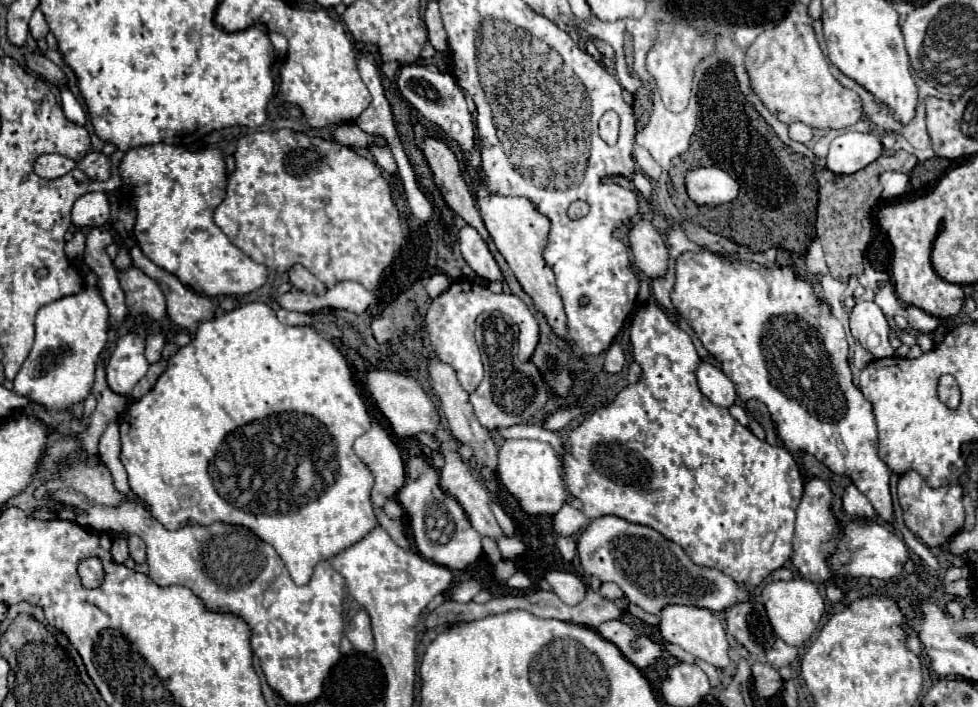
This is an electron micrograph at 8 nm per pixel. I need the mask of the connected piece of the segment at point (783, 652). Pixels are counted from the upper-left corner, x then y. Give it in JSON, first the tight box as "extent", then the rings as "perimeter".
{"extent":[767,640,797,670],"perimeter":[[[775,640],[775,644],[767,650],[767,664],[773,666],[775,670],[789,666],[797,658],[797,648],[787,646],[783,640]]]}

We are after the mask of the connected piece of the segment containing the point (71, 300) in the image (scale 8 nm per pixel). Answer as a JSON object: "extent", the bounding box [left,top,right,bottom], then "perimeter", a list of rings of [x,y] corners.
{"extent":[13,284,109,410],"perimeter":[[[85,284],[79,294],[59,298],[37,312],[35,344],[13,380],[13,390],[47,410],[69,410],[93,388],[95,368],[107,344],[109,308],[97,286]]]}

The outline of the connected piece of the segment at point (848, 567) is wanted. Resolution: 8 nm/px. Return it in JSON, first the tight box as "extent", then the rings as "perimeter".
{"extent":[831,520,909,580],"perimeter":[[[851,520],[845,522],[845,534],[839,542],[839,548],[831,556],[831,566],[837,574],[849,574],[849,576],[873,576],[881,580],[891,580],[897,574],[901,574],[905,562],[909,558],[909,550],[901,538],[897,538],[891,530],[885,526],[879,526],[875,522],[859,522]]]}

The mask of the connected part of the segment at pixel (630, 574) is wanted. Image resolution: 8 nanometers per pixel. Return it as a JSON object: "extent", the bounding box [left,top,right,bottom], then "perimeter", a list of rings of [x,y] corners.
{"extent":[577,516,751,614],"perimeter":[[[617,516],[593,520],[581,532],[577,552],[587,576],[597,576],[601,582],[619,584],[625,596],[649,614],[659,614],[669,604],[707,608],[717,614],[729,606],[751,600],[751,594],[731,576],[717,568],[697,566],[679,544],[667,540],[657,530]]]}

